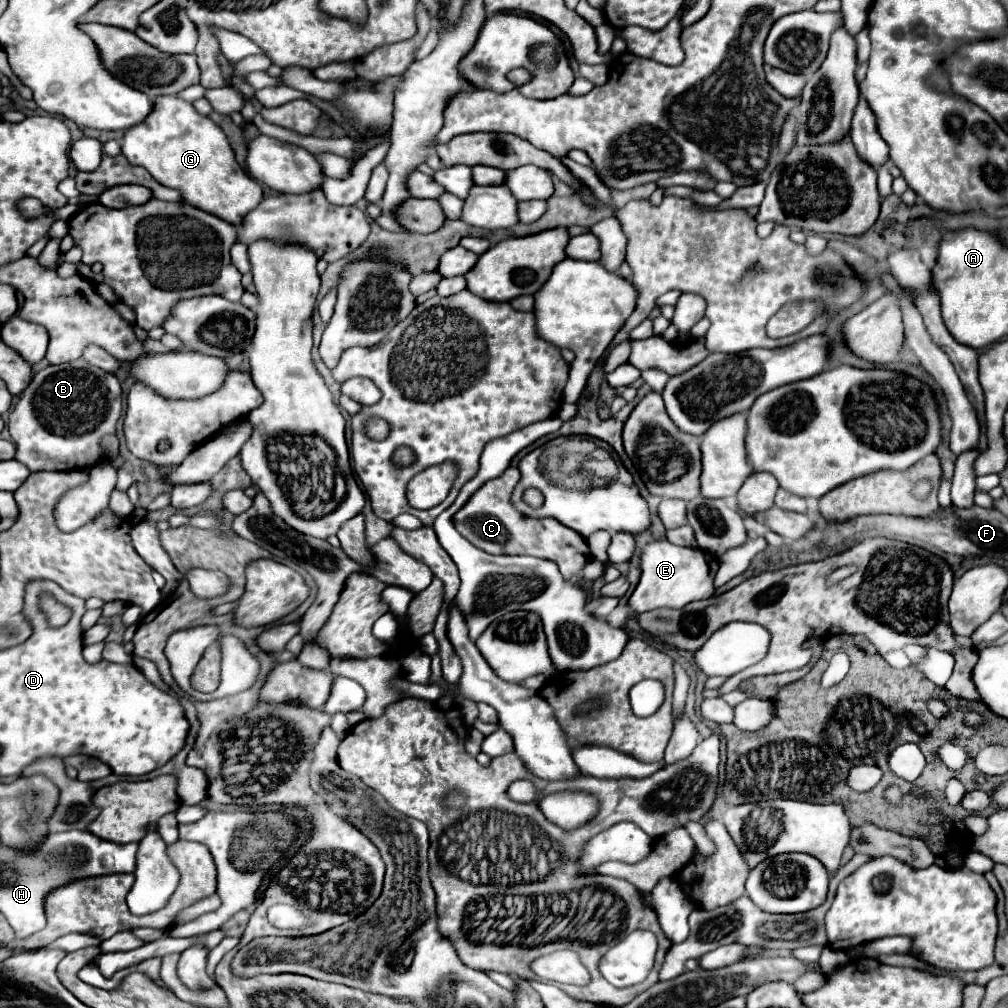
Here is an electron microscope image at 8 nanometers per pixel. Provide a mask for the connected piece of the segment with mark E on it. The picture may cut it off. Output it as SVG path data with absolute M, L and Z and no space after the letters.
M667 540L651 542L643 548L643 574L635 588L635 592L629 598L629 606L635 614L653 610L649 606L661 606L661 608L683 608L689 602L705 600L715 596L715 574L719 570L719 564L715 556L701 548L683 548L675 546Z

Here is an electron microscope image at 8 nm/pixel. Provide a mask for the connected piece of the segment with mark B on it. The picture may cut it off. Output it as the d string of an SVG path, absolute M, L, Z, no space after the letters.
M73 360L69 364L47 366L39 370L25 392L19 396L19 402L9 414L9 434L17 446L15 460L25 464L31 472L65 472L65 470L83 470L101 464L99 440L105 434L115 434L115 424L121 416L121 384L119 380L97 366L91 366L85 360Z

